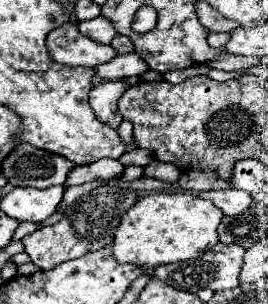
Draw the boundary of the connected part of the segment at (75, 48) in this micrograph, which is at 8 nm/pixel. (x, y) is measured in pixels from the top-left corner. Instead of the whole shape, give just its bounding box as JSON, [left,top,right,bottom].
[47,21,117,67]

